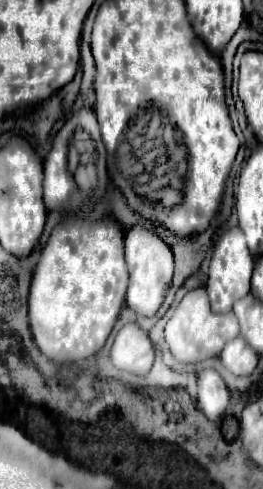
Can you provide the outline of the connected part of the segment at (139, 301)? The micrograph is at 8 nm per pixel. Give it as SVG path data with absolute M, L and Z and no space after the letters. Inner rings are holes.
M136 225L124 235L126 243L126 265L130 273L130 283L126 291L126 305L142 317L154 317L160 309L170 283L172 283L172 271L174 271L174 257L170 247L152 231L146 231L144 227Z

